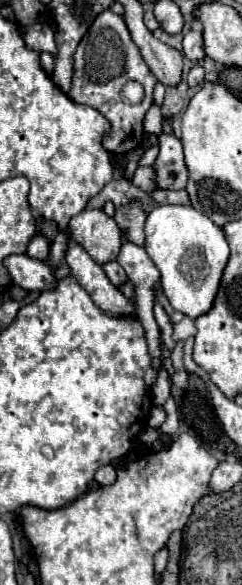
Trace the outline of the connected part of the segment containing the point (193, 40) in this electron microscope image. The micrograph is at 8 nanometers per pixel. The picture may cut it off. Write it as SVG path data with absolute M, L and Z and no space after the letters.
M189 30L189 32L185 32L185 38L183 38L183 54L191 62L201 62L205 58L201 30Z

